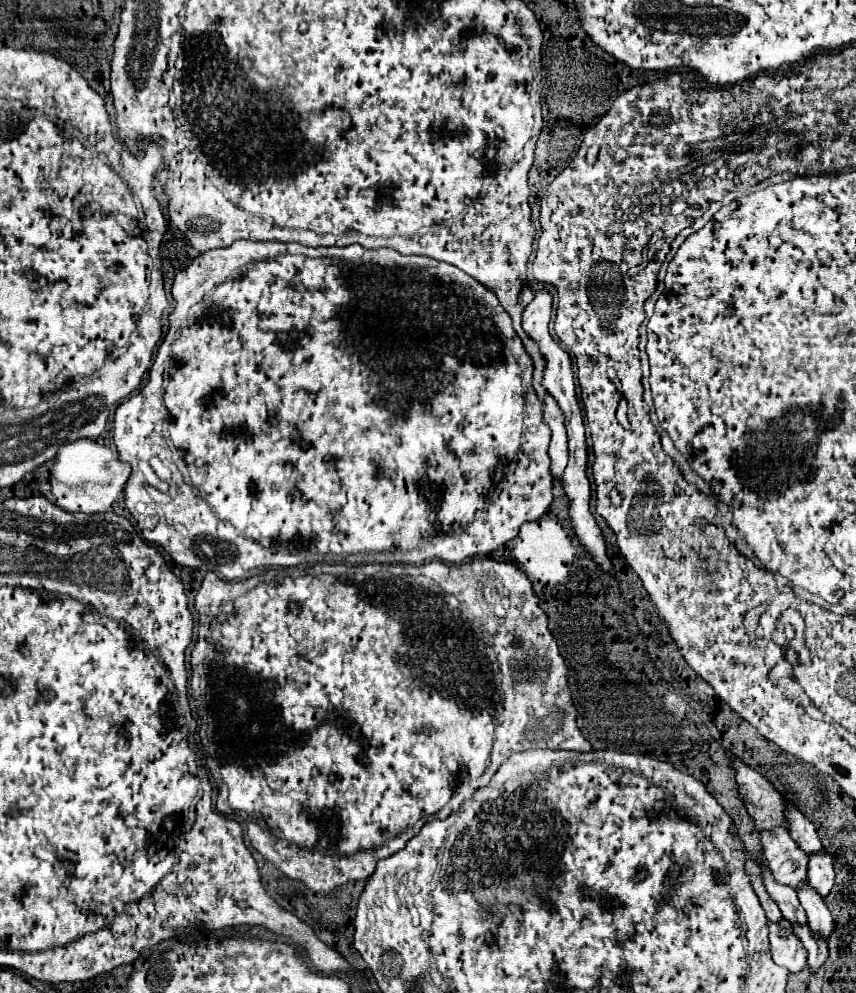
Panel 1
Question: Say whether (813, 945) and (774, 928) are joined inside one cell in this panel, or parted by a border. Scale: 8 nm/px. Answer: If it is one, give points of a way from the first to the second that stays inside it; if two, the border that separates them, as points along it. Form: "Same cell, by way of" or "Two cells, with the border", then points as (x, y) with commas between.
Two cells, with the border (793, 925), (794, 934), (797, 936), (797, 939), (799, 939), (801, 945), (804, 947), (804, 950), (807, 952), (808, 965), (806, 967)

